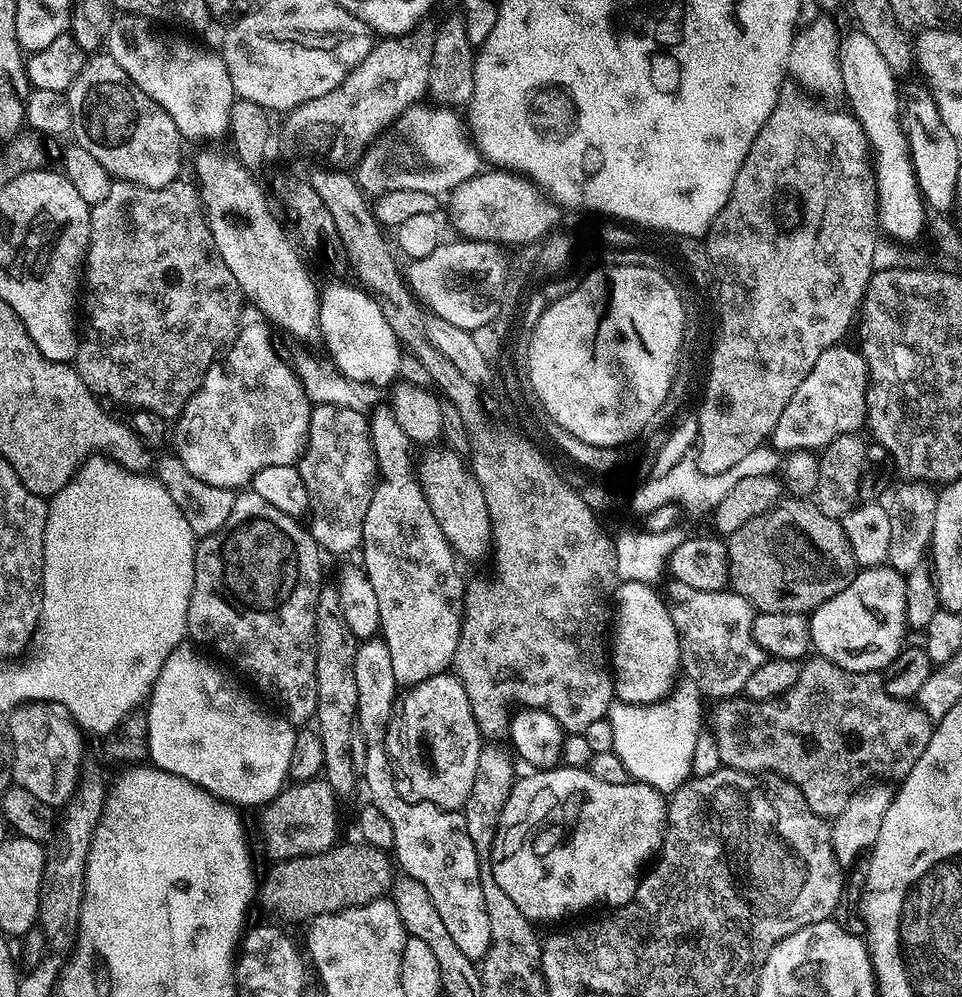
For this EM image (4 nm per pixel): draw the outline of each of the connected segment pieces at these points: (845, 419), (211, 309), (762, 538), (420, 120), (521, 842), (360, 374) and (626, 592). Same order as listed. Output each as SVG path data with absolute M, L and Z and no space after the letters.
M841 342L818 354L814 370L806 374L790 402L786 402L786 410L782 410L782 418L778 418L770 437L777 452L791 454L823 450L839 436L859 433L865 427L868 418L868 363L863 352L846 345Z
M177 178L174 183L161 188L147 188L129 180L113 179L106 198L102 199L102 202L91 205L88 254L86 267L82 272L82 312L83 315L84 312L88 315L88 333L86 331L83 333L80 348L76 352L74 367L77 374L97 397L109 396L120 404L129 404L132 410L153 412L165 418L179 417L186 402L200 389L208 368L216 363L218 353L235 337L241 327L240 311L246 308L246 301L238 281L234 278L234 274L230 274L226 262L222 262L216 249L208 218L204 214L204 203L200 201L200 189L195 183L192 184L187 184L184 178Z
M784 498L775 508L771 508L766 514L762 514L758 518L754 518L736 532L727 541L728 557L730 558L730 566L732 574L730 577L731 591L737 592L742 598L746 598L751 602L757 613L769 612L770 614L798 614L803 612L811 614L818 606L822 606L824 602L834 598L836 594L842 590L846 590L846 586L850 586L850 582L856 576L858 565L854 556L854 550L850 548L850 542L844 533L843 523L834 518L826 518L826 514L822 514L822 510L816 507L815 503L809 502L804 498Z
M424 106L407 108L387 132L368 146L356 168L357 182L365 193L404 189L444 196L481 171L482 157L470 143L461 117L459 120L448 106L433 109L427 112Z
M557 766L532 770L527 774L529 776L521 775L517 779L516 785L510 790L510 798L506 798L506 806L500 815L500 825L496 831L496 841L490 857L492 877L498 882L498 886L502 886L502 890L506 890L506 898L512 899L514 906L518 906L518 910L522 910L522 914L526 914L526 918L533 922L560 920L563 916L576 916L579 912L586 911L587 908L598 907L599 904L605 904L605 909L608 910L615 910L621 908L623 904L629 904L636 896L636 888L640 885L646 865L659 853L660 845L664 842L664 829L668 823L668 805L665 793L639 782L610 786L608 783L600 781L599 778L594 778L594 774L588 768Z
M334 282L321 289L318 332L341 375L355 384L386 388L399 377L402 346L374 297L354 286Z
M625 580L614 593L610 667L614 696L621 704L657 704L672 691L681 671L678 630L674 630L667 599L656 590L651 584Z

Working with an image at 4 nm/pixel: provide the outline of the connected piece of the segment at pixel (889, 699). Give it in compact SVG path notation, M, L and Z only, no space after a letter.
M823 658L812 659L805 659L799 665L795 682L785 692L781 692L779 696L774 696L770 700L753 700L751 698L721 699L717 703L720 705L713 712L711 709L710 712L710 720L712 716L710 735L718 746L718 754L723 767L736 768L740 772L771 774L780 776L783 780L789 780L806 798L806 802L814 814L825 818L835 818L840 812L846 810L846 802L850 802L852 795L859 792L873 778L891 778L893 781L899 782L905 776L908 776L914 762L918 762L918 758L922 758L922 750L926 750L926 746L930 742L934 731L934 722L922 711L919 704L907 700L895 700L890 694L886 694L880 672L851 672L850 670L842 670L842 666L834 666L834 662L829 660Z

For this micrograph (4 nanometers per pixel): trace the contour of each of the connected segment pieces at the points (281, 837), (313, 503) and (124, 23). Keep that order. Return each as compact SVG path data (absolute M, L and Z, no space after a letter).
M324 778L305 784L289 783L279 796L266 806L270 815L264 820L264 840L273 861L290 860L296 856L314 855L337 843L336 805L338 799Z
M337 404L315 405L308 427L308 443L304 445L298 461L302 482L308 491L308 507L312 516L310 536L328 552L352 552L361 547L366 510L370 510L370 498L374 498L378 479L376 454L368 429L369 417L360 411L359 407L343 408Z
M120 14L110 26L110 34L106 37L106 52L130 74L138 90L146 90L170 118L174 118L174 126L181 137L193 136L196 140L216 140L219 136L229 135L232 104L238 99L234 86L230 82L230 74L226 70L226 62L219 51L211 52L208 48L199 48L188 40L179 40L176 36L167 36L164 32L155 32L153 21L144 16Z

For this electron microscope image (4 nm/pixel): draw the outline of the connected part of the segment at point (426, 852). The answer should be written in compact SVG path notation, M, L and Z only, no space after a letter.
M383 638L363 641L357 647L354 679L358 682L356 723L359 735L367 745L362 784L363 787L364 784L368 787L367 799L386 814L386 819L394 830L392 848L396 852L395 863L398 868L400 863L399 871L403 875L418 878L418 882L426 886L426 894L430 894L430 902L434 902L442 923L454 938L458 950L462 950L462 954L466 954L466 958L473 962L483 961L490 946L490 917L486 915L486 898L482 898L482 857L474 850L474 842L470 842L464 813L417 802L405 795L398 787L392 759L383 745L388 733L388 723L392 720L394 705L398 700L394 666L390 663L390 650Z

